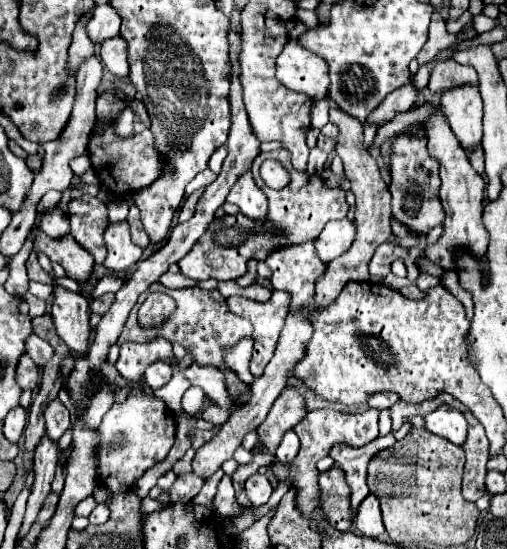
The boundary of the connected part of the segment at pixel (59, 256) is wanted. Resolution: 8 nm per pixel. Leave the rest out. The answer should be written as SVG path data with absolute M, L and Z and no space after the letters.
M36 232L34 250L44 252L52 262L58 262L66 270L66 276L76 282L84 282L92 274L94 258L80 244L76 244L70 234L52 240L44 232Z

